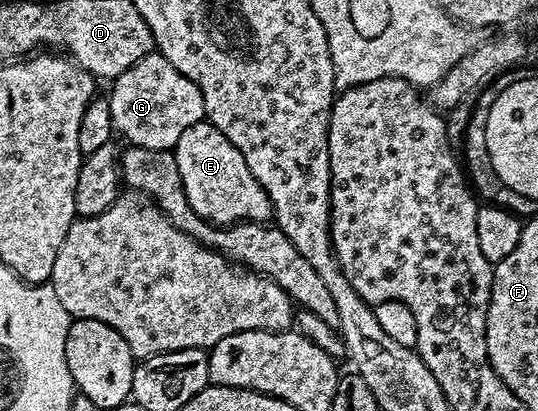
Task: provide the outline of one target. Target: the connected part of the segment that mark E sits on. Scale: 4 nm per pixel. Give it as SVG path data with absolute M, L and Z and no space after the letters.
M202 122L183 130L175 155L191 210L210 224L232 226L238 222L265 222L272 217L273 203L263 186L259 186L255 174L247 170L240 150L214 124Z

